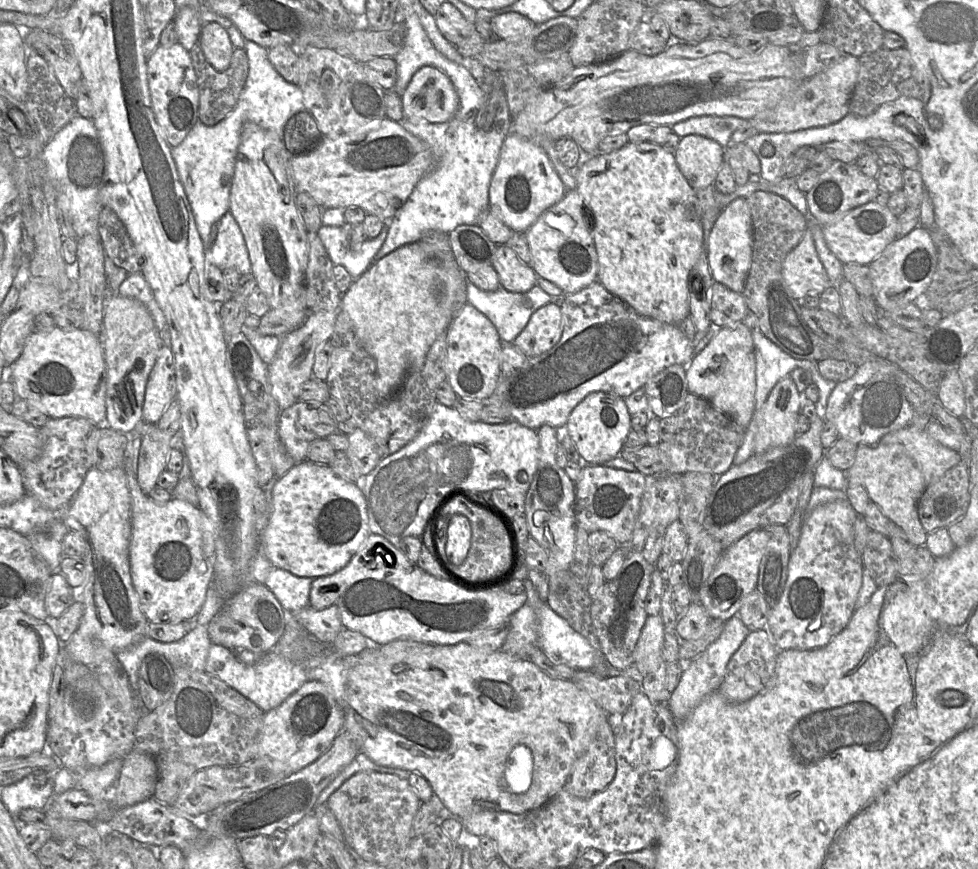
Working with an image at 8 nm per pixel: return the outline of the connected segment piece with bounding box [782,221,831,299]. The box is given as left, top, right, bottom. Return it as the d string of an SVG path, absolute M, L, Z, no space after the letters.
M808 221L803 238L782 262L782 277L795 299L803 299L808 293L820 295L831 285L817 255Z

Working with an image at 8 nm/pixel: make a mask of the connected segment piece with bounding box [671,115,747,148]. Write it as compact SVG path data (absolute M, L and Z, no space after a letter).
M704 115L680 121L672 125L671 129L680 138L691 134L701 135L725 148L731 143L732 133L746 123L746 119L736 116Z

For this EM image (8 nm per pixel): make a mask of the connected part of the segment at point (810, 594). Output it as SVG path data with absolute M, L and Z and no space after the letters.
M842 500L817 506L803 520L798 545L790 553L785 588L778 603L770 608L766 626L779 651L822 648L842 632L851 620L863 572L861 554L854 543L854 523L857 516L851 503Z

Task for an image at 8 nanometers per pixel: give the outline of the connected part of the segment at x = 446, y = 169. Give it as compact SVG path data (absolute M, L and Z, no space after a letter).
M420 2L414 3L414 11L415 12L411 12L403 20L406 28L405 42L400 52L393 57L397 65L397 79L393 91L401 96L414 74L421 67L437 67L452 81L459 97L459 108L452 119L443 123L411 122L407 118L400 121L401 125L408 132L420 138L431 147L437 158L437 165L418 182L405 204L392 219L386 222L389 228L388 235L382 247L375 255L374 261L379 261L403 245L419 241L428 232L439 231L449 234L459 225L478 223L480 215L489 208L491 177L498 163L502 144L506 136L512 131L512 116L502 86L500 88L500 104L492 128L488 131L477 128L475 119L479 109L487 100L485 92L481 88L480 83L464 65L465 58L459 53L456 47L441 34L436 25L434 16L432 16Z

